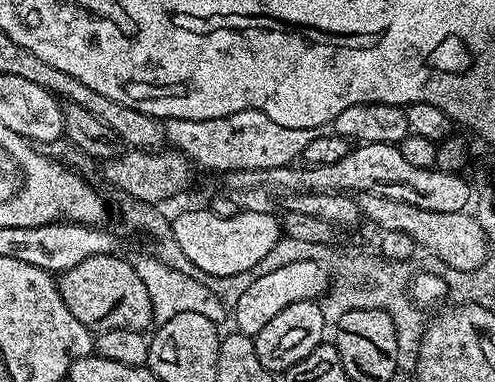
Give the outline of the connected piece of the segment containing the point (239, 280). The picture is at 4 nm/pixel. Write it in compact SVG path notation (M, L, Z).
M120 194L118 198L117 205L126 225L139 231L144 230L156 240L155 255L159 260L165 263L167 267L203 282L211 292L215 293L227 305L237 302L239 296L243 295L260 276L267 275L268 272L275 271L276 268L287 267L288 264L313 262L319 264L323 271L327 271L330 281L329 288L318 302L326 328L331 329L338 326L343 315L350 311L379 309L387 311L391 315L392 323L394 323L398 334L406 335L405 333L409 333L417 327L420 328L421 323L418 323L416 317L413 316L415 307L409 298L409 290L415 276L415 268L412 267L414 264L410 260L389 261L376 252L373 254L359 249L337 247L332 244L304 242L283 235L279 243L275 243L275 246L267 251L267 254L255 267L237 275L208 276L205 271L201 271L192 263L191 259L187 259L183 251L180 250L179 245L175 243L170 218L165 217L157 205L135 199L129 194Z

